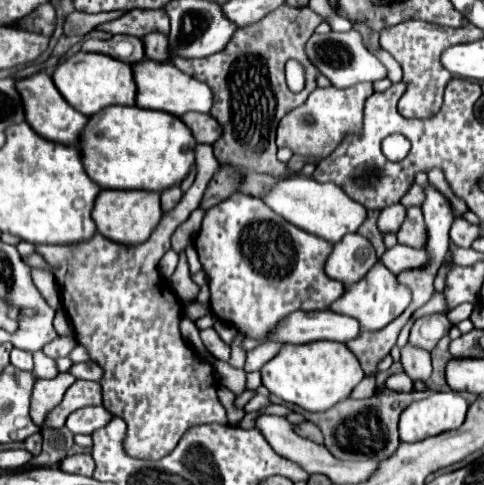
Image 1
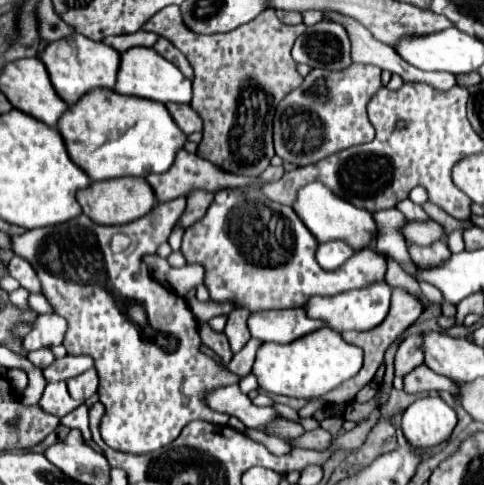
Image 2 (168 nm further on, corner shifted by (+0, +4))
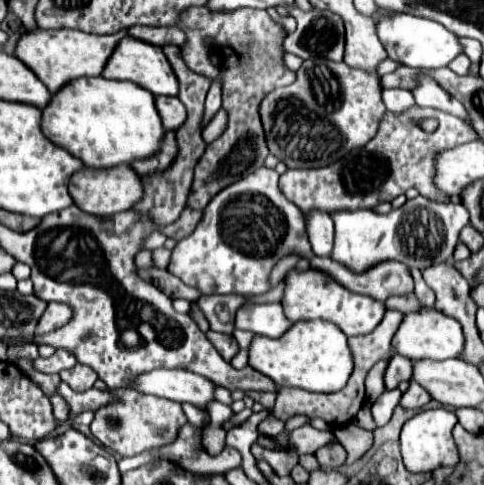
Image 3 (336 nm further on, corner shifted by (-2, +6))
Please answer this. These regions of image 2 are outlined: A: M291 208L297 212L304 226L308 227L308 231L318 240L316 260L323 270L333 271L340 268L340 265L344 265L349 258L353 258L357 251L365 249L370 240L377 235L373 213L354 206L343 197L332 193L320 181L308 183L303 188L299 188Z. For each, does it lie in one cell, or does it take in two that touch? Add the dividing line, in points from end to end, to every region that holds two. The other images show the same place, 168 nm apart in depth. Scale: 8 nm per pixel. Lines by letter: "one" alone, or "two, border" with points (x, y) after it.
A: two, border (319, 243), (331, 239), (344, 239), (356, 251)

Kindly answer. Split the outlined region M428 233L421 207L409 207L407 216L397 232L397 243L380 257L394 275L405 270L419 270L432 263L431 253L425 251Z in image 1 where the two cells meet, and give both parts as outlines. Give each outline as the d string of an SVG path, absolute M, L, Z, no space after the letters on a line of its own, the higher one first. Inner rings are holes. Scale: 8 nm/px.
M409 207L407 216L397 232L397 244L415 249L425 249L428 233L421 207Z
M397 243L393 248L386 249L379 261L382 261L394 275L401 274L405 270L424 269L432 263L431 253L425 249L410 248Z

